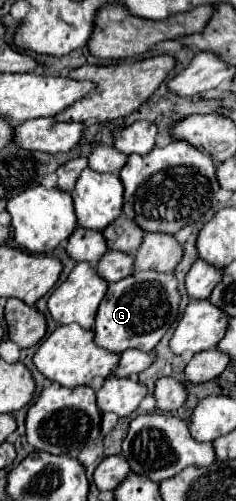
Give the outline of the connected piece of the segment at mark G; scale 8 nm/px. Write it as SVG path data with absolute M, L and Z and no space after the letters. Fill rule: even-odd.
M139 271L121 281L109 283L95 317L95 341L113 353L123 353L133 347L153 351L153 347L177 321L179 303L181 295L177 289L177 277L173 273Z

